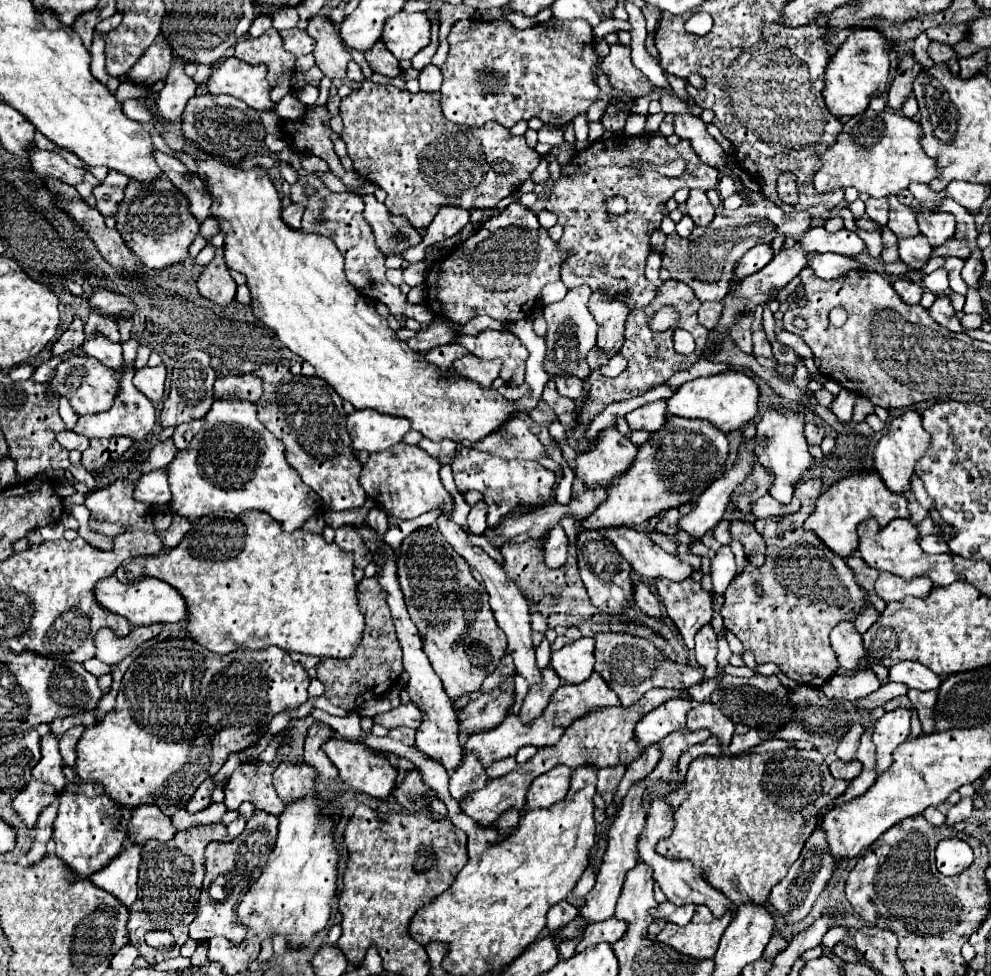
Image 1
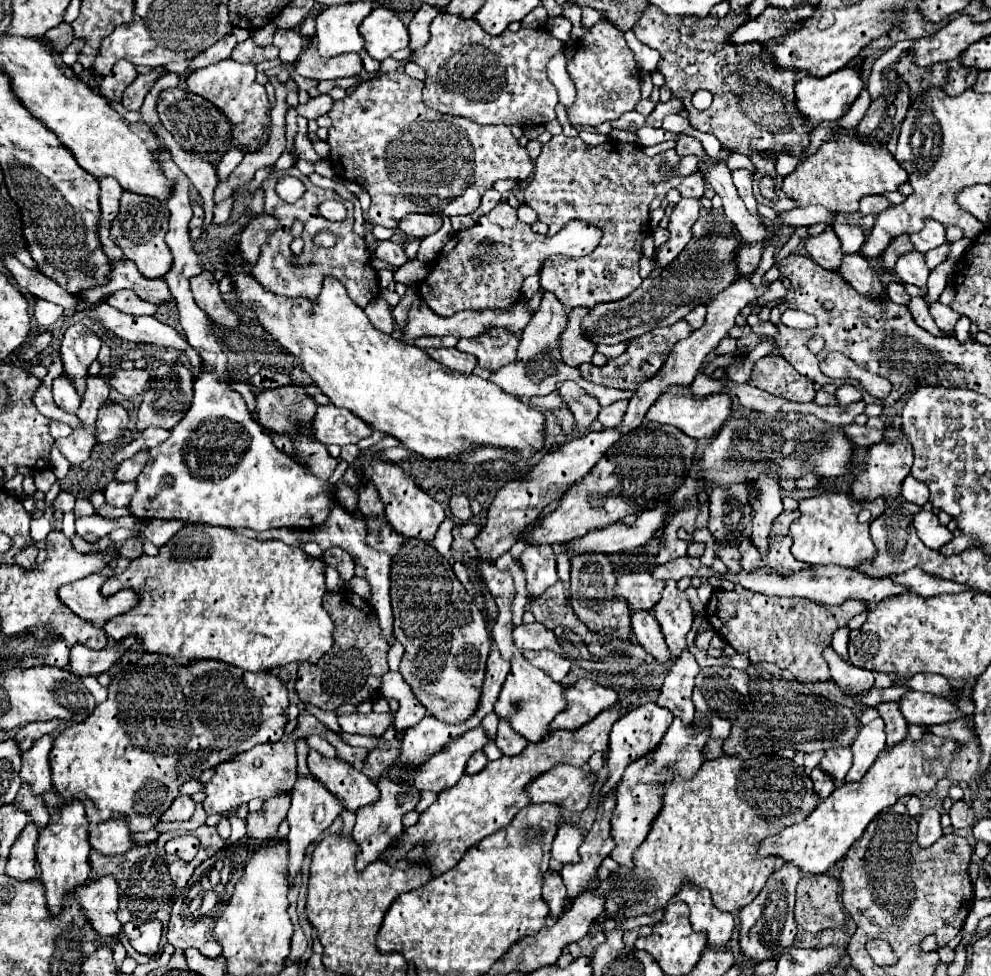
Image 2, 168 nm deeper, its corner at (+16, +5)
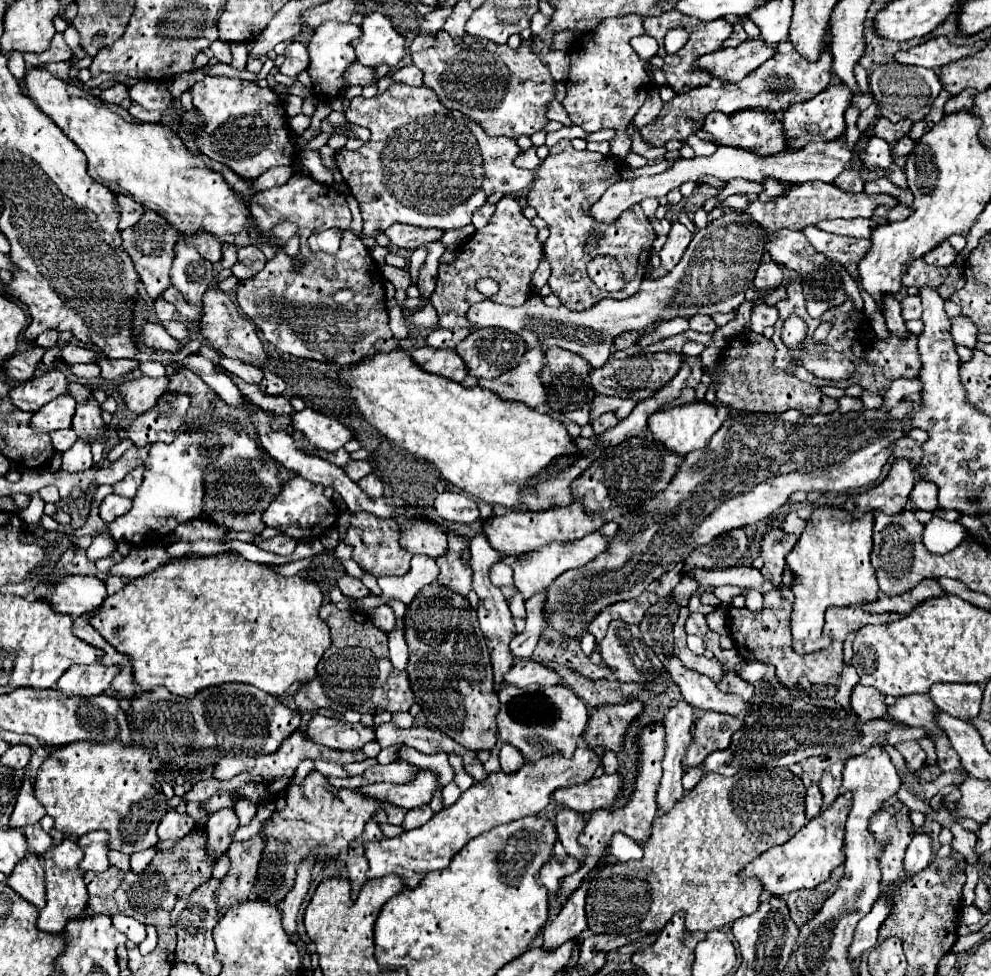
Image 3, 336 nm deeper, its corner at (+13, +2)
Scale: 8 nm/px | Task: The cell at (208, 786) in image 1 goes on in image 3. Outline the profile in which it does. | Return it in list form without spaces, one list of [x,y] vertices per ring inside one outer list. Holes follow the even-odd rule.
[[[169,810],[163,816],[163,822],[157,828],[157,834],[161,840],[179,840],[183,836],[187,836],[191,830],[195,828],[195,820],[185,812],[177,812],[177,810]]]

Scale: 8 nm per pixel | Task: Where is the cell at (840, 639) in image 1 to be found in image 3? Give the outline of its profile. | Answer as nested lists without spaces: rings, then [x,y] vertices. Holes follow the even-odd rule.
[[[857,684],[851,692],[851,710],[861,718],[861,720],[873,720],[873,718],[881,718],[887,714],[887,706],[885,706],[885,696],[879,694],[879,690],[875,688],[867,688]]]

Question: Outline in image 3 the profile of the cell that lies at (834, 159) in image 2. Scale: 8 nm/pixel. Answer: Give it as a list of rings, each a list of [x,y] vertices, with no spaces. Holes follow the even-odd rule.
[[[803,182],[803,184],[793,184],[783,196],[777,196],[773,200],[767,200],[765,204],[761,200],[748,202],[744,197],[733,195],[723,201],[723,206],[733,208],[740,212],[747,212],[755,222],[759,222],[767,232],[775,232],[781,228],[789,228],[789,230],[803,230],[805,226],[813,226],[819,220],[833,220],[833,218],[871,218],[875,206],[879,204],[887,204],[887,206],[897,206],[899,200],[891,194],[853,194],[847,190],[841,190],[835,184],[827,184],[827,182]]]

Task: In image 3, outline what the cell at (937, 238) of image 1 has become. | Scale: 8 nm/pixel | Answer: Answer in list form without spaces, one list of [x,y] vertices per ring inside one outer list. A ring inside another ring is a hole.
[[[943,240],[935,250],[929,250],[929,252],[923,256],[923,260],[925,260],[927,264],[933,264],[933,266],[949,266],[949,264],[955,260],[955,256],[957,256],[955,248],[953,248],[947,240]]]

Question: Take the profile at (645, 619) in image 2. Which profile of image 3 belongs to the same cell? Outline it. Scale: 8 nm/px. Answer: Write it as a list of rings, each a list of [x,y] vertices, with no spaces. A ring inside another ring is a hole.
[[[677,656],[665,660],[665,670],[671,676],[671,680],[679,686],[683,698],[695,708],[727,712],[731,716],[743,716],[751,710],[751,704],[743,702],[739,696],[721,694],[713,680],[709,680],[703,674],[697,674],[695,670],[685,668]]]

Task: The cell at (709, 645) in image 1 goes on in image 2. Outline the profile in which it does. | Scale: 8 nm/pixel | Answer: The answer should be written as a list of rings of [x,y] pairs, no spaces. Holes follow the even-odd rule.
[[[684,651],[684,655],[676,659],[670,673],[666,675],[662,693],[656,701],[660,707],[666,707],[674,717],[680,717],[684,725],[690,725],[694,721],[692,689],[698,673],[700,667],[694,655],[690,651]]]

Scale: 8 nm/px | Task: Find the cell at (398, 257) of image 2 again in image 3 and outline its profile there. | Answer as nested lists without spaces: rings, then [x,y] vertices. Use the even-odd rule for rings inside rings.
[[[385,264],[385,266],[381,268],[381,272],[383,272],[383,276],[385,276],[387,280],[393,282],[393,286],[395,286],[395,298],[397,298],[399,306],[403,308],[403,300],[407,298],[407,296],[405,296],[405,290],[407,290],[407,286],[411,284],[409,270],[407,270],[407,268],[395,268],[395,266]]]

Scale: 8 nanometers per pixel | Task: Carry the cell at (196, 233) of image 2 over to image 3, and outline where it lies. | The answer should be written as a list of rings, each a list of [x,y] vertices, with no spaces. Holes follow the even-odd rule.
[[[197,232],[193,238],[189,238],[191,246],[197,248],[197,252],[209,260],[209,262],[217,262],[221,258],[221,242],[213,236],[213,234],[207,234],[207,232]]]

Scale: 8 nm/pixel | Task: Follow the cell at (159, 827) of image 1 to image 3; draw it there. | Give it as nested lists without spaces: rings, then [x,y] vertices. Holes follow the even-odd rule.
[[[87,832],[85,836],[81,836],[79,846],[85,850],[85,858],[81,860],[79,868],[83,872],[93,870],[93,872],[105,872],[111,864],[109,864],[109,846],[107,846],[107,832]]]

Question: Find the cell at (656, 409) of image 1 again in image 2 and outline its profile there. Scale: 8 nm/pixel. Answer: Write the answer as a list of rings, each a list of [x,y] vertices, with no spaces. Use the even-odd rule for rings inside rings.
[[[616,401],[616,403],[608,405],[608,407],[602,407],[602,411],[600,411],[600,415],[598,415],[598,421],[600,421],[606,429],[616,427],[616,423],[620,423],[620,417],[624,415],[626,407],[628,407],[628,401]]]

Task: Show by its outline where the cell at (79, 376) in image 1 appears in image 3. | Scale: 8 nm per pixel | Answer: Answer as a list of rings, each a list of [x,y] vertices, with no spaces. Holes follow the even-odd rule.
[[[61,394],[59,398],[45,404],[31,418],[31,426],[39,432],[53,432],[61,428],[71,428],[71,418],[75,414],[75,400],[69,394]]]

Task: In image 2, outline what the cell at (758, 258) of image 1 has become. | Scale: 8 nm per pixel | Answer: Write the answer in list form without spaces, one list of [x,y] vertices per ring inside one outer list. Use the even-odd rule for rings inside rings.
[[[744,243],[740,247],[736,263],[742,275],[752,275],[758,269],[758,263],[762,259],[762,249],[764,249],[764,243]]]

